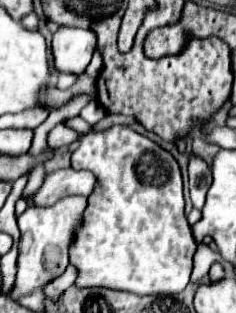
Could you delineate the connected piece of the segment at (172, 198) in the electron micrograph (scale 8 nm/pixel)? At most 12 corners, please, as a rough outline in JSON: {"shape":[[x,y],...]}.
{"shape":[[129,125],[79,135],[99,179],[75,285],[181,293],[197,243],[175,157]]}

